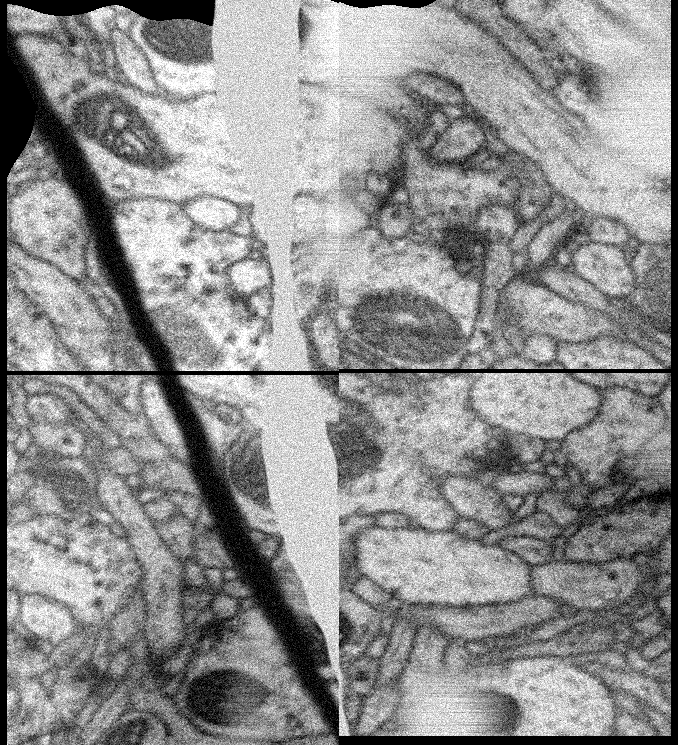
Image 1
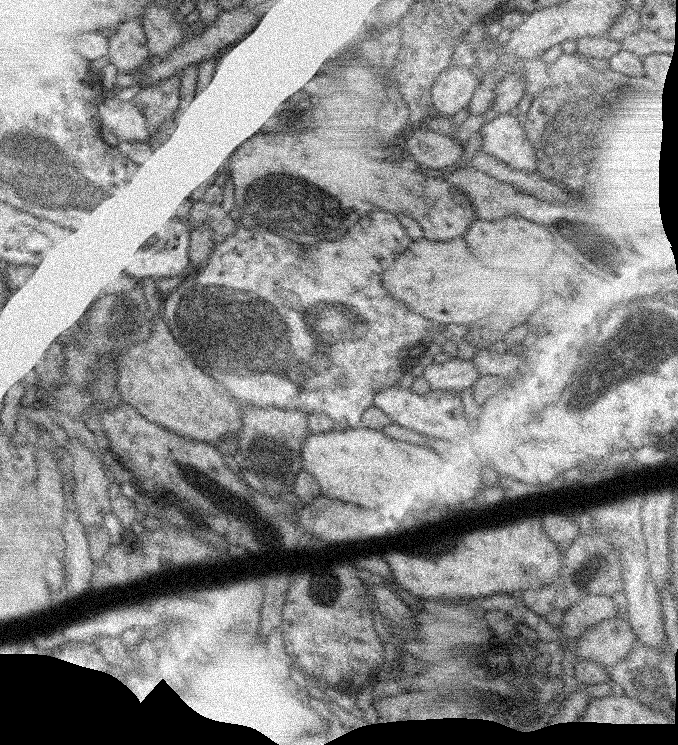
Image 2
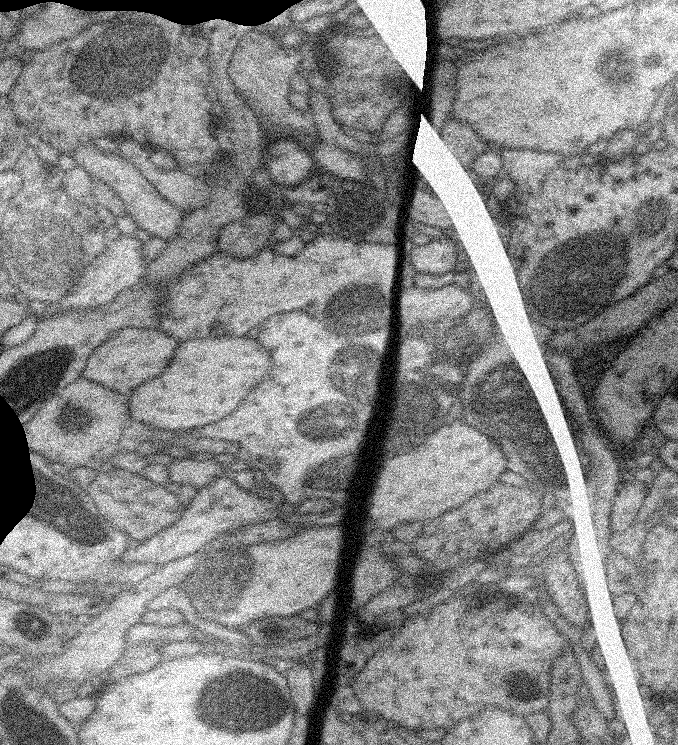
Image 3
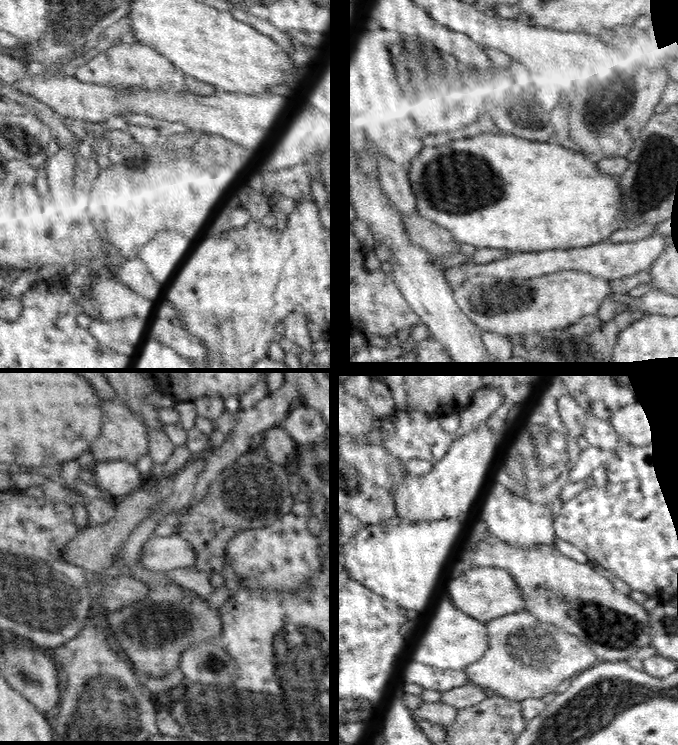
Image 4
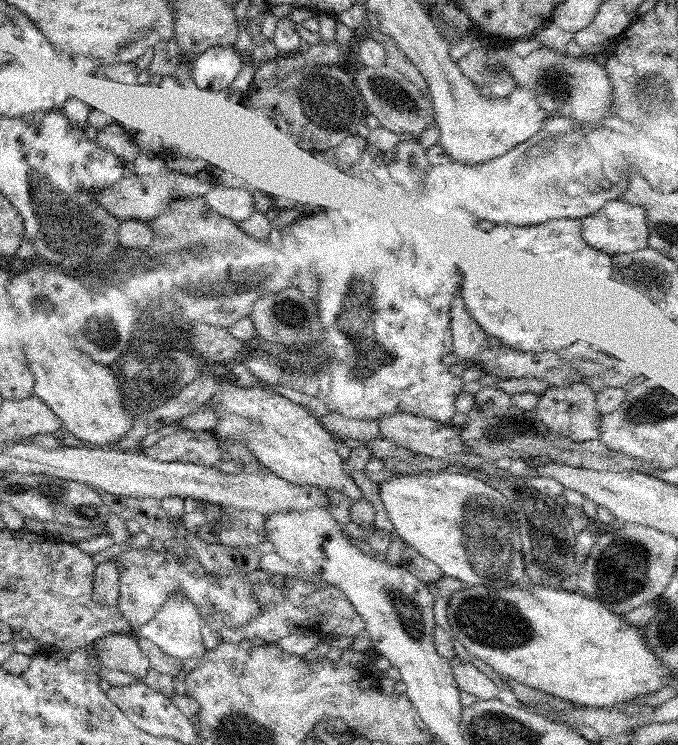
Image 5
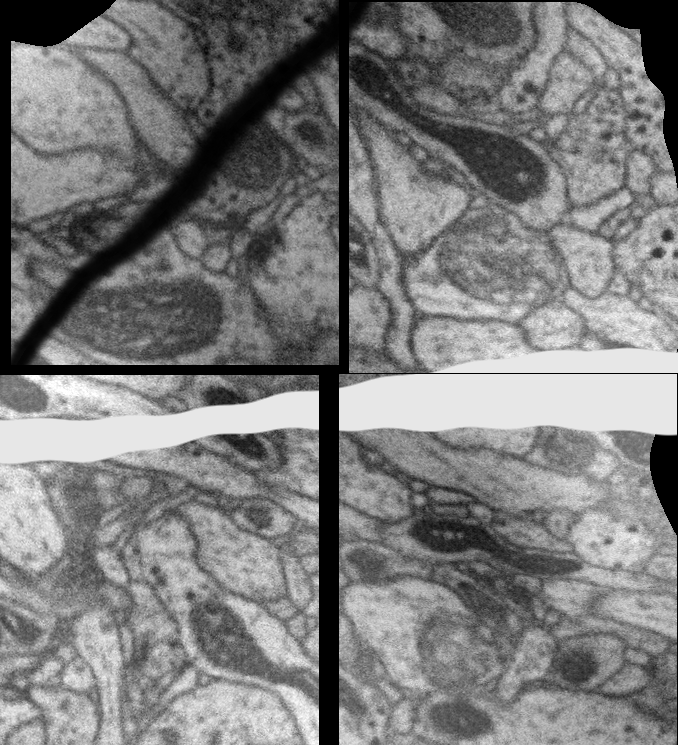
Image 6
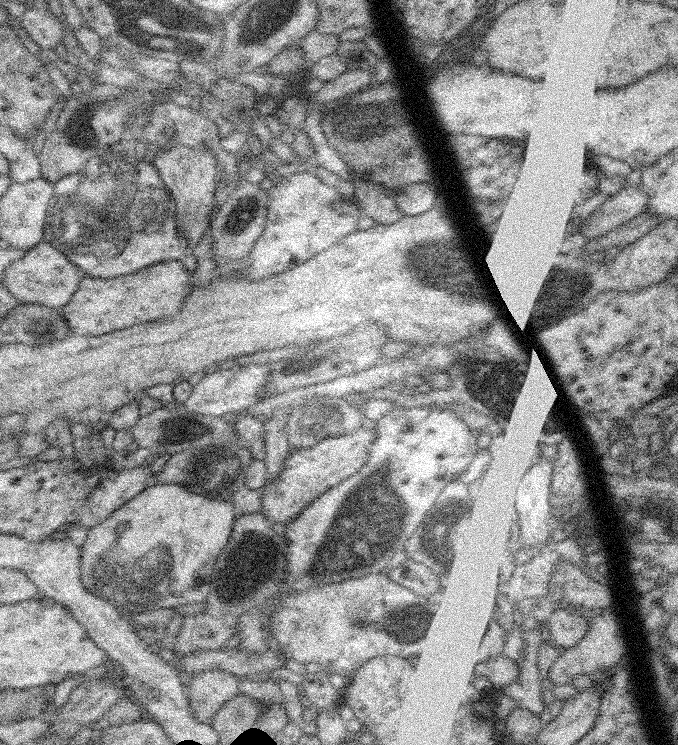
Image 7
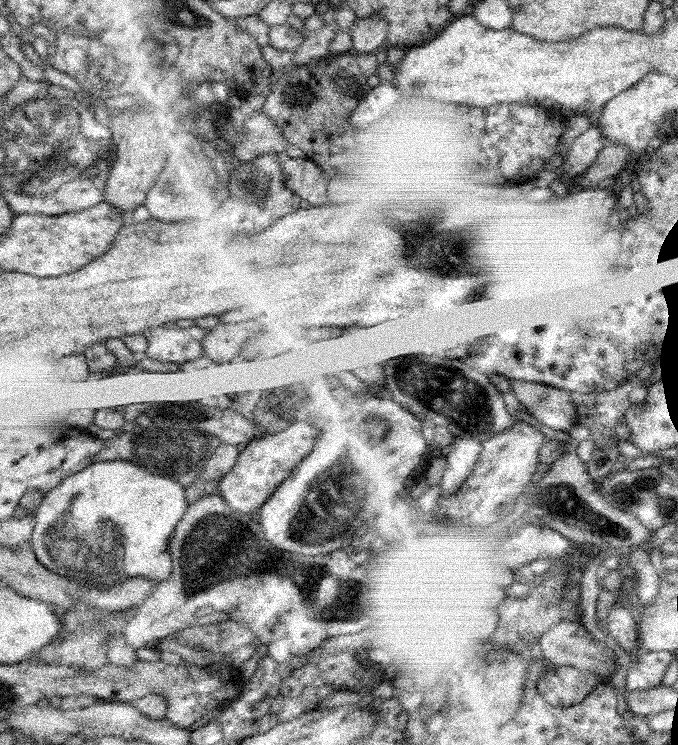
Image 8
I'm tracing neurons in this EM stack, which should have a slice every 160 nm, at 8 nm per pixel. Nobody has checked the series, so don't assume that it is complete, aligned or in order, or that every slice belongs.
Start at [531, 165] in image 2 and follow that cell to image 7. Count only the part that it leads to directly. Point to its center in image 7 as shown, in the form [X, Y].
[19, 220]

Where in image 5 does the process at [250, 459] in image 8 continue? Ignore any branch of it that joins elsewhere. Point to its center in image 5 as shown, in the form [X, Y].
[292, 444]

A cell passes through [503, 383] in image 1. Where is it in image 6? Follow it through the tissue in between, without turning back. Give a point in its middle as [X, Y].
[463, 352]

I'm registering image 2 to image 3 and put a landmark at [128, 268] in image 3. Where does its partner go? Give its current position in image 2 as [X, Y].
[513, 153]

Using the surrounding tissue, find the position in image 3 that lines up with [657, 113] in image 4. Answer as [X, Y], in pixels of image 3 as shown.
[6, 661]

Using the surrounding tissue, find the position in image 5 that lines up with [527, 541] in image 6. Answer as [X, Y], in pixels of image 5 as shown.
[578, 430]

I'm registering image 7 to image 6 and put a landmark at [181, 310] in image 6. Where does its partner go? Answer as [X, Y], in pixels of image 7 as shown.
[442, 257]

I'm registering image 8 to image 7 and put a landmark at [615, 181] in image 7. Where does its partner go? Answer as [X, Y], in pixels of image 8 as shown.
[565, 133]

